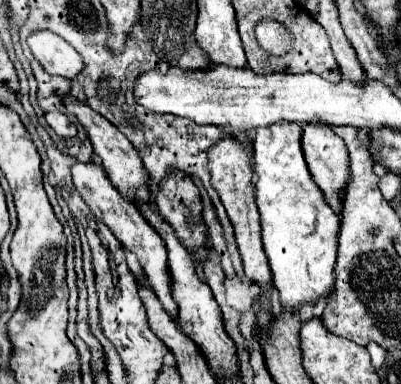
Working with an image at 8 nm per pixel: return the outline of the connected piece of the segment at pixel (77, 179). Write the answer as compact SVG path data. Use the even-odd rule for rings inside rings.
M77 162L73 166L73 184L77 188L77 192L81 194L81 198L87 202L87 206L91 208L91 212L95 214L95 218L99 222L103 222L113 234L115 238L127 248L131 250L143 272L145 272L145 278L151 286L151 290L155 292L155 296L159 298L159 302L163 304L163 308L167 310L167 314L177 322L177 306L175 306L175 300L171 296L171 274L167 272L167 248L165 248L165 242L163 238L151 228L151 224L143 218L143 214L139 212L139 208L131 202L127 202L113 186L111 186L111 180L107 178L105 170L97 164L83 164L83 162Z

